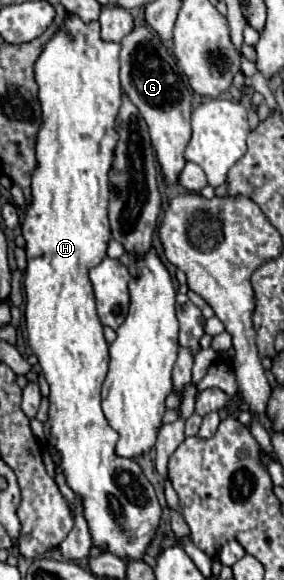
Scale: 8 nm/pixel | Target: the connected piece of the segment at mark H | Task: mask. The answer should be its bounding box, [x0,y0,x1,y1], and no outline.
[21,16,161,562]

